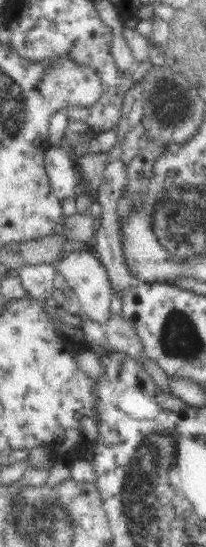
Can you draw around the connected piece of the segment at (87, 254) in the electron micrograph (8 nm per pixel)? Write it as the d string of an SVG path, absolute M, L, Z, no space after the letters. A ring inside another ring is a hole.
M93 249L65 251L62 259L59 262L56 261L51 270L61 273L61 276L65 278L67 286L71 287L71 290L81 303L79 313L83 317L91 318L91 320L100 324L105 324L111 318L111 296L115 295L115 292L110 285L106 269Z

